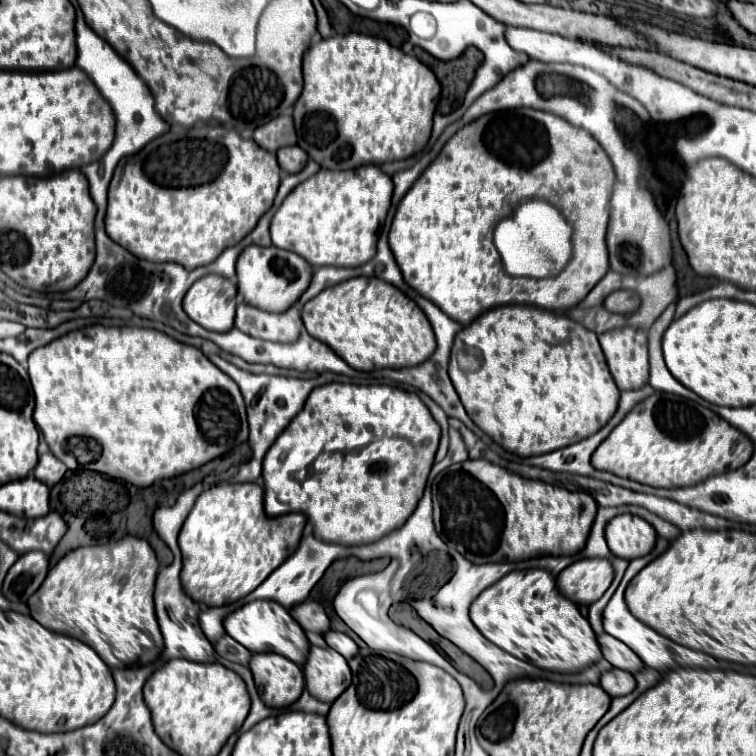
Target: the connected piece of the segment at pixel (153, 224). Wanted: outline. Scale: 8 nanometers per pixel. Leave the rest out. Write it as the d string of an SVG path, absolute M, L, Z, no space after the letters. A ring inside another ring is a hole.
M198 124L192 128L174 126L154 138L138 154L130 156L120 178L114 178L108 192L106 234L128 252L152 262L176 262L186 270L214 262L224 248L238 244L264 212L270 210L280 184L276 154L244 140L236 130Z

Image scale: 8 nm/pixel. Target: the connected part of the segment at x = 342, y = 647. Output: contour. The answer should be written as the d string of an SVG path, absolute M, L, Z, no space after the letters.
M330 630L330 632L324 634L324 640L326 640L326 644L328 644L330 648L334 648L336 652L340 652L346 660L350 660L352 656L356 656L356 652L358 652L356 642L354 642L352 638L348 638L346 634L342 634L342 632Z

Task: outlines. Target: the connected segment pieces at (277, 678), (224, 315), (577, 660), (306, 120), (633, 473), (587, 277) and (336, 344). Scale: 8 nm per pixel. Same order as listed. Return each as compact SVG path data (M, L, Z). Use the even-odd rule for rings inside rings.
M252 654L250 670L262 702L270 708L294 704L304 690L302 670L280 654Z
M204 276L184 296L184 312L202 328L226 332L234 326L236 282L224 276Z
M540 568L514 570L514 572L506 574L502 580L498 580L496 584L492 584L490 588L486 588L472 602L470 618L472 618L474 626L480 630L480 634L484 638L488 638L492 644L496 644L504 652L508 652L520 660L528 660L534 666L544 668L544 670L552 670L552 672L560 672L560 674L580 672L602 658L600 646L596 642L596 634L590 628L588 620L580 614L576 604L568 602L568 598L564 598L558 592L554 576Z
M362 34L324 38L304 54L304 90L294 106L298 146L328 170L350 170L364 164L404 160L426 146L438 96L440 84L434 72L386 40Z
M654 392L626 414L626 418L610 432L610 436L592 454L598 470L636 480L652 488L694 486L728 468L744 466L752 456L750 448L734 448L742 434L724 418L692 400L676 394Z
M532 108L486 114L458 130L402 198L390 228L390 248L406 284L420 296L436 302L444 314L462 326L468 326L474 318L496 306L512 302L548 310L566 310L580 304L608 272L608 250L604 238L612 186L612 162L586 130L572 126L560 116ZM528 198L544 198L556 206L576 230L576 234L572 234L572 262L552 278L512 278L504 274L500 254L496 252L496 246L492 246L492 230L496 228L496 222L514 214L514 208Z
M350 278L320 292L302 308L310 336L328 344L348 366L370 372L374 368L408 368L426 362L436 350L436 338L426 314L396 286L380 278Z

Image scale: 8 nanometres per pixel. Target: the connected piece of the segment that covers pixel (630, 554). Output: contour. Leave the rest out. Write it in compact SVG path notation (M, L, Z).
M622 514L608 522L606 542L614 556L634 560L652 550L656 544L656 530L638 516Z

